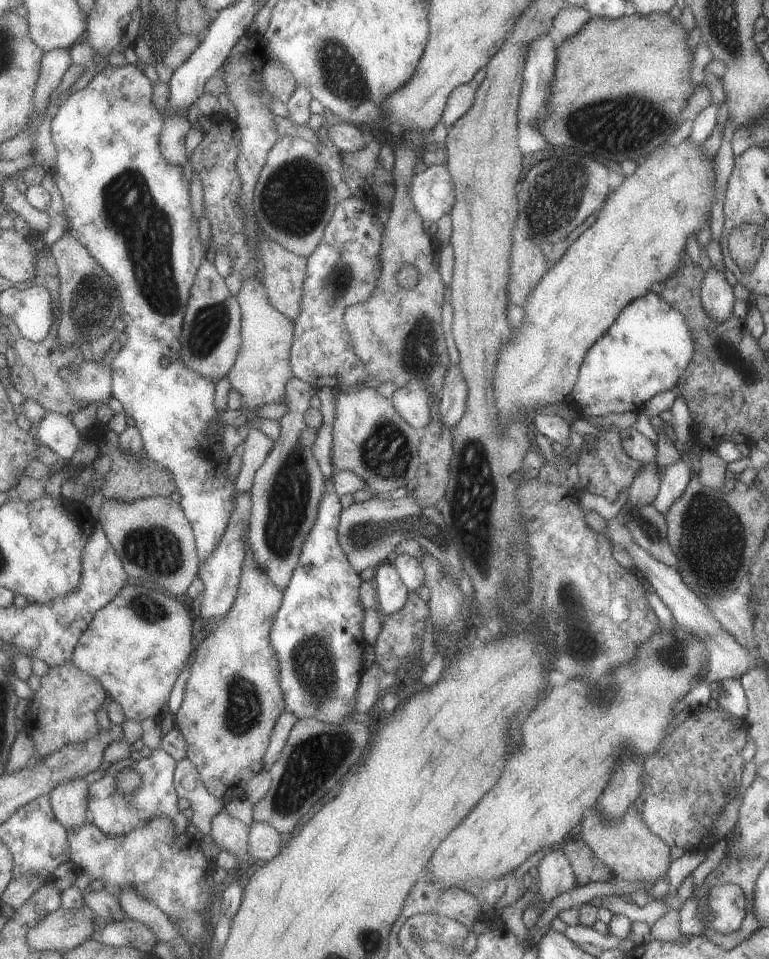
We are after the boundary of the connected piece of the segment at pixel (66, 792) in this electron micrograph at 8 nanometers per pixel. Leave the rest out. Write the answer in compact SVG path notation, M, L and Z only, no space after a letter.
M75 779L57 785L50 794L56 817L68 830L91 824L89 785L85 779Z

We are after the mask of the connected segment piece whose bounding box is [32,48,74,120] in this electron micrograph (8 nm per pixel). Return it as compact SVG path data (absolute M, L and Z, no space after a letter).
M56 48L55 50L46 52L46 56L42 60L42 76L36 89L36 112L32 120L39 113L46 110L49 96L53 94L53 90L55 90L57 86L61 86L63 76L67 74L67 70L69 70L73 64L74 60L69 49Z

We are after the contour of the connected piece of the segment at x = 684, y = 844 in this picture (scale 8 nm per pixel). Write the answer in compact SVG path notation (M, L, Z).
M701 706L692 710L689 717L665 736L665 740L661 739L654 753L645 756L644 786L633 804L647 826L667 846L677 846L683 851L705 846L715 816L723 810L723 804L728 802L727 792L739 788L745 764L741 750L748 739L746 723L742 719L721 707L711 710L707 706Z

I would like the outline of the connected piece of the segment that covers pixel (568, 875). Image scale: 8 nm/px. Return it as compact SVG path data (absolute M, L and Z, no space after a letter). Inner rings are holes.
M555 847L544 854L539 860L539 869L539 892L547 903L577 886L573 865L563 847Z

